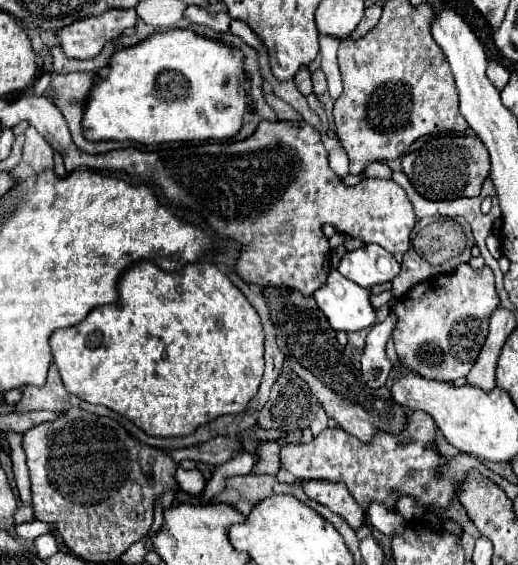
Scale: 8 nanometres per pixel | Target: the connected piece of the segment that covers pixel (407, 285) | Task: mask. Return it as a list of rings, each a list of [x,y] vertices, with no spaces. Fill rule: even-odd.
[[[409,249],[403,255],[401,273],[391,281],[393,283],[393,295],[395,295],[395,299],[401,299],[415,285],[423,283],[423,279],[429,279],[431,275],[439,275],[439,273],[443,273],[441,265],[435,267],[429,261],[425,261],[415,249]]]

